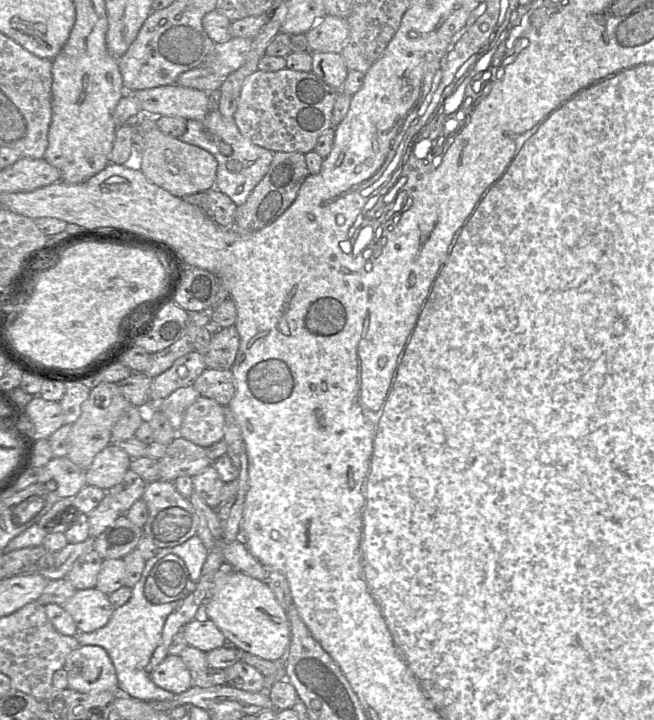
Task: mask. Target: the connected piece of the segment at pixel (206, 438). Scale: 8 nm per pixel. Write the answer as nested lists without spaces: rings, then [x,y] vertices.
[[[201,395],[185,411],[178,436],[207,448],[224,439],[224,425],[223,406]]]

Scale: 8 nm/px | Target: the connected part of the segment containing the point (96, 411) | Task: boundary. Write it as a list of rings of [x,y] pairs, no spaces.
[[[100,382],[90,384],[88,398],[81,407],[80,417],[72,424],[67,457],[80,468],[87,470],[94,457],[111,443],[112,429],[132,404],[122,395],[117,383]]]

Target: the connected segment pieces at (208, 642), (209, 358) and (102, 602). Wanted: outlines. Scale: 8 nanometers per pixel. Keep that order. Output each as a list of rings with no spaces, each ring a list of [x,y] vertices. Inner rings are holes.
[[[202,615],[186,623],[180,629],[189,646],[204,652],[227,644],[227,640],[215,623]]]
[[[232,325],[214,331],[210,346],[203,355],[206,368],[226,370],[231,369],[240,345],[240,336]]]
[[[97,588],[77,590],[62,606],[72,616],[79,633],[102,628],[115,610],[108,595]]]

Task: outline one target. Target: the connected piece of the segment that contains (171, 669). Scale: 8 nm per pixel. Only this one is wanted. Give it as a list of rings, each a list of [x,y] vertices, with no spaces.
[[[167,655],[149,676],[157,686],[174,694],[193,686],[193,673],[179,655]]]

